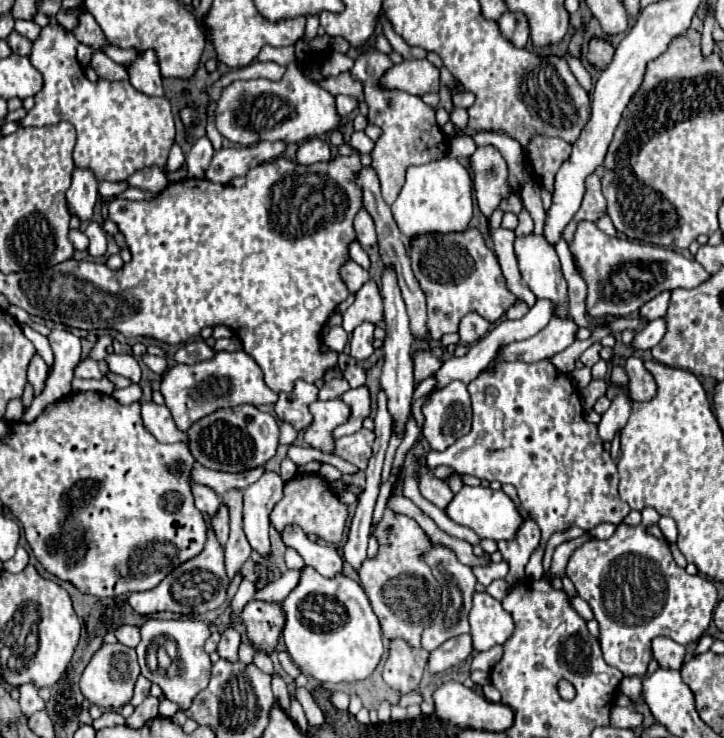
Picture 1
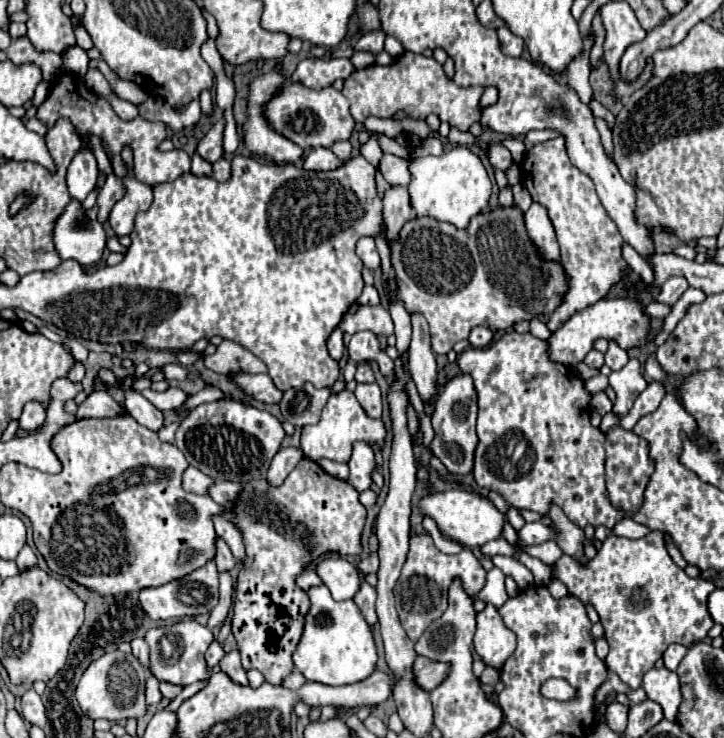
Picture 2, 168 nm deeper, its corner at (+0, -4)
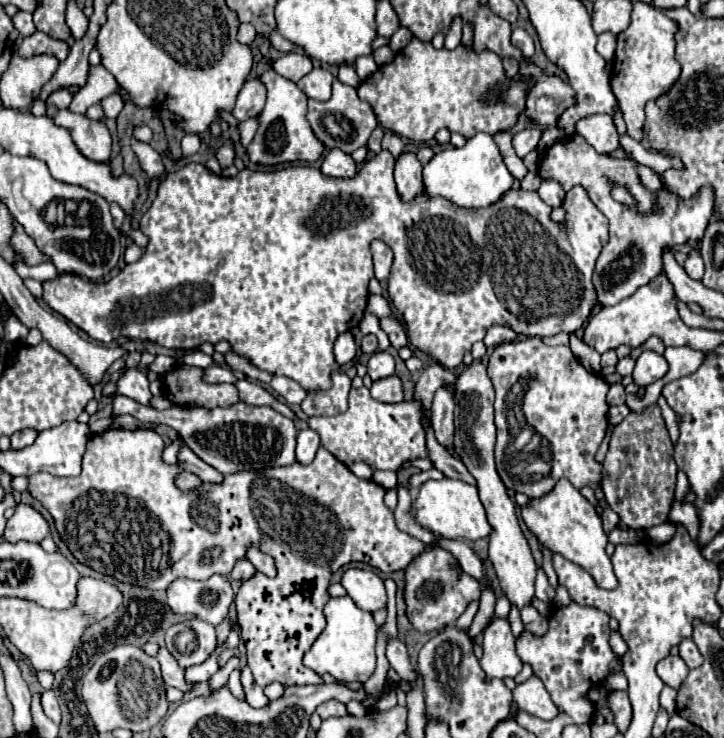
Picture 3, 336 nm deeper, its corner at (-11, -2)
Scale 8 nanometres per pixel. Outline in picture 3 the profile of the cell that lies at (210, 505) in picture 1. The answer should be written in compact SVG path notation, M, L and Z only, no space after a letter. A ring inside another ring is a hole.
M248 548L246 558L254 564L254 568L256 568L256 570L264 572L266 576L274 576L274 574L276 574L276 568L274 568L274 560L272 560L272 556L268 556L268 554L260 552L258 548Z

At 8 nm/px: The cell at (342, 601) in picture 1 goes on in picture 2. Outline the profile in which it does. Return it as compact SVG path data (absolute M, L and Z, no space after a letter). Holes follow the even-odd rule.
M325 584L311 588L307 594L311 598L311 610L305 618L305 632L301 642L293 654L295 668L307 680L329 686L355 684L371 676L377 666L377 646L371 626L365 622L361 610L357 610L357 604L353 600L333 600Z

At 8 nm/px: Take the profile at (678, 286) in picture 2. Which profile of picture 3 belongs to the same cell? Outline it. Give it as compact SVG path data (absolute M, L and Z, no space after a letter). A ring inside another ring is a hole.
M692 250L688 254L688 260L684 264L684 270L688 276L692 276L692 280L702 280L702 274L704 274L704 264L702 264L702 258L696 250Z

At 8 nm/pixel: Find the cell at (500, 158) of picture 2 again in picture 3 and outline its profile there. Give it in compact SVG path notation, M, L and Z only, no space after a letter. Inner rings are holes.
M530 128L530 130L522 130L522 132L514 134L512 144L514 144L514 148L516 148L516 154L518 154L520 158L526 158L526 154L536 148L536 144L538 144L538 140L540 140L540 134L542 134L540 128Z

